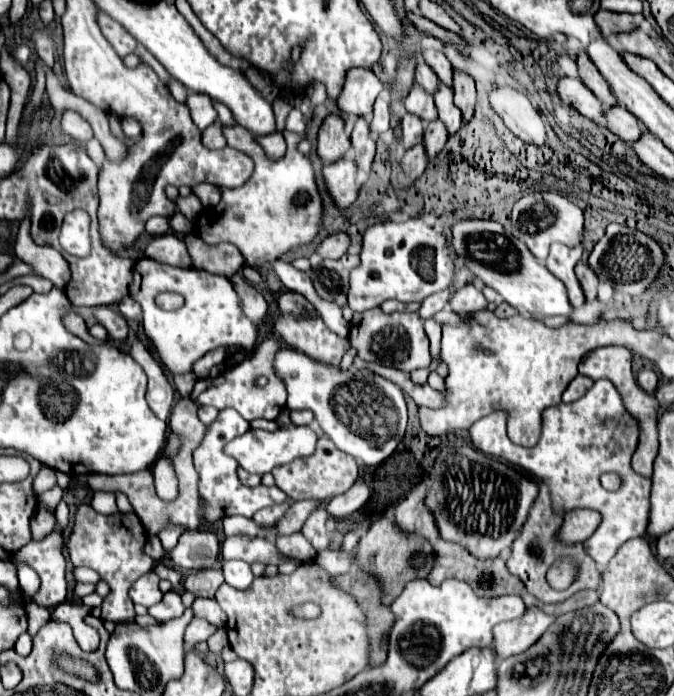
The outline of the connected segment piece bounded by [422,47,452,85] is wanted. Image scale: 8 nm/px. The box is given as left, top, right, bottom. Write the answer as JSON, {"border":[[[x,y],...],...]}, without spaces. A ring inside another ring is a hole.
{"border":[[[434,47],[424,49],[422,55],[424,55],[424,61],[436,71],[438,79],[452,85],[452,65],[450,65],[448,57],[440,49],[434,49]]]}

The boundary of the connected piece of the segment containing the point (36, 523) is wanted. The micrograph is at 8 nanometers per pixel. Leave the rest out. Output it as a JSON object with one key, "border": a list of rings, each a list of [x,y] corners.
{"border":[[[36,509],[32,517],[32,535],[42,537],[42,533],[50,533],[50,527],[54,527],[54,517],[50,517],[44,509]]]}

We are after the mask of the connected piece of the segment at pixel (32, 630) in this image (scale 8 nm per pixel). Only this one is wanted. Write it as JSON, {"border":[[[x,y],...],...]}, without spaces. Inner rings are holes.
{"border":[[[34,603],[26,605],[26,615],[28,615],[28,633],[30,633],[30,635],[36,635],[36,631],[38,631],[46,621],[50,621],[50,611],[38,609]]]}

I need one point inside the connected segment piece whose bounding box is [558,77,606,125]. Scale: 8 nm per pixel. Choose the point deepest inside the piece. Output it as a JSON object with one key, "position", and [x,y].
{"position":[571,91]}

